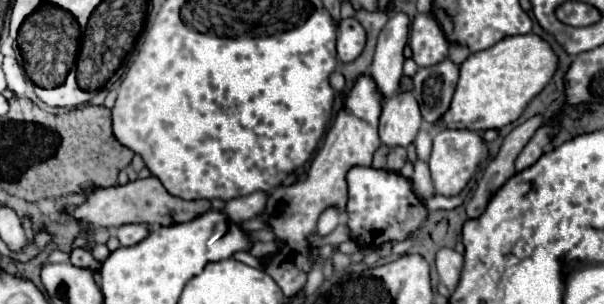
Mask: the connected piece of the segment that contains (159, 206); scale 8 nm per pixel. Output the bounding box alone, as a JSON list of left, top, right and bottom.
[55,178,209,228]

